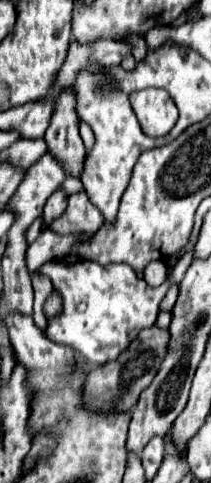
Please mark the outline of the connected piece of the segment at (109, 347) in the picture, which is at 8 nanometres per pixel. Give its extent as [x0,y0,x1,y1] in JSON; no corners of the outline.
[35,253,191,367]

